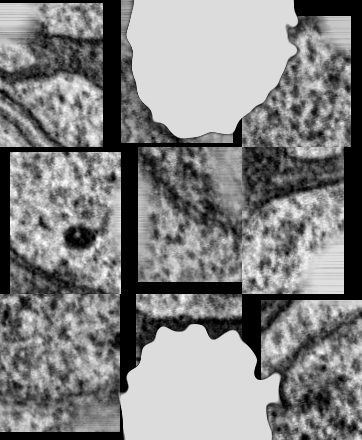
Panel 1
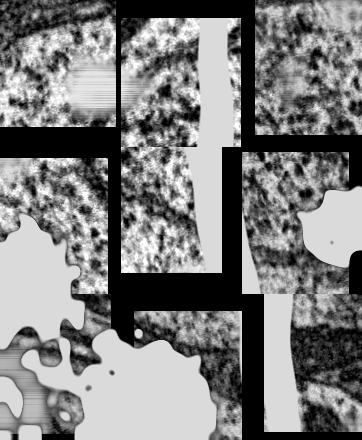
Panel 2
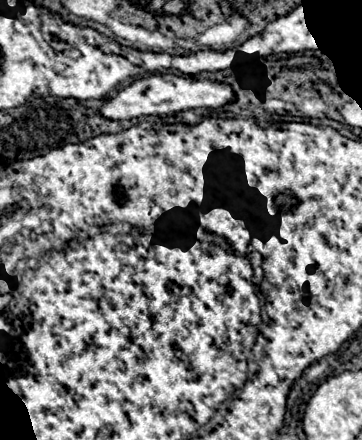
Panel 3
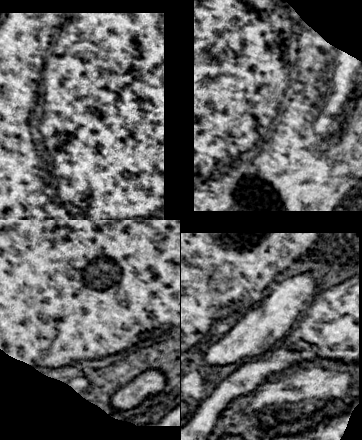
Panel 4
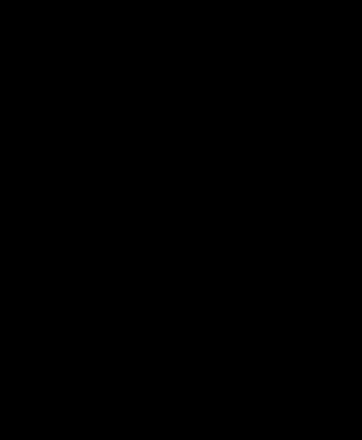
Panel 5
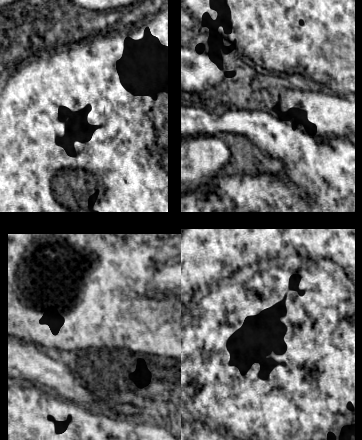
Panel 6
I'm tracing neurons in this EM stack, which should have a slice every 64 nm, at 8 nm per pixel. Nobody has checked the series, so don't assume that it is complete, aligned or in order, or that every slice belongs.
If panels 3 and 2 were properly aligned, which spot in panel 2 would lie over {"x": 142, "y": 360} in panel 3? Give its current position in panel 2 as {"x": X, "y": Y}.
{"x": 302, "y": 94}

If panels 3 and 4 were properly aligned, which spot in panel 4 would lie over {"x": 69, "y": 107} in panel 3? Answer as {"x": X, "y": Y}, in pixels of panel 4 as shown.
{"x": 332, "y": 273}

